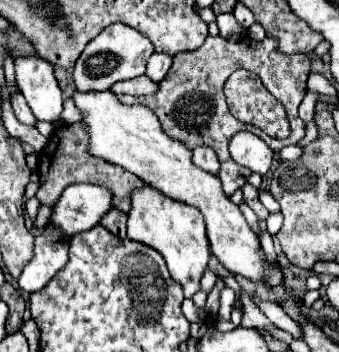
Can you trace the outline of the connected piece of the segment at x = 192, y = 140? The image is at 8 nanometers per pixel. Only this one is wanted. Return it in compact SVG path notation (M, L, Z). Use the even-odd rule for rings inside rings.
M208 37L202 47L196 51L186 51L174 55L174 63L168 71L168 75L160 81L158 93L150 97L134 97L134 95L118 95L118 99L126 105L140 103L148 107L162 123L164 133L172 139L182 141L186 147L196 147L198 143L208 145L216 151L220 159L220 171L218 179L222 181L224 193L230 197L236 189L242 189L246 183L246 177L252 173L250 169L238 165L228 155L228 143L232 135L238 131L248 129L242 121L234 119L230 115L230 109L226 105L224 97L224 81L234 73L236 69L250 69L254 71L262 81L266 81L266 89L284 105L288 121L290 121L290 135L286 139L272 139L266 133L260 133L260 137L266 141L268 147L282 149L284 145L292 145L304 137L304 121L298 117L298 107L306 95L306 79L310 73L310 59L308 55L276 55L276 39L264 39L264 41L252 41L248 37L242 37L238 41L226 41L222 37Z

